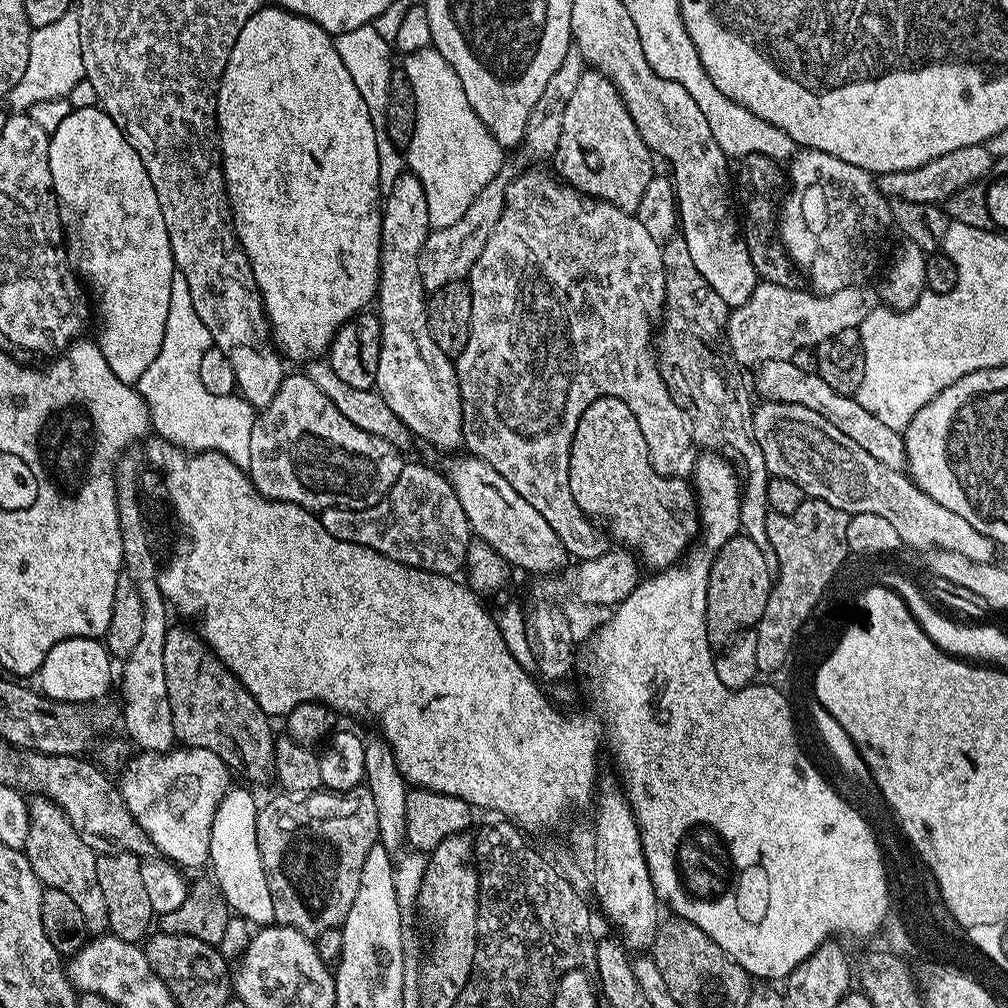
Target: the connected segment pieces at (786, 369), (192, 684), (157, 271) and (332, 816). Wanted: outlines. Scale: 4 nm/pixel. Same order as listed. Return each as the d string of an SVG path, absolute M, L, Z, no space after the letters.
M791 361L767 362L762 366L762 372L765 373L760 384L766 388L765 395L769 399L800 404L816 412L838 417L844 423L848 436L861 444L872 457L882 461L885 469L897 470L896 468L902 468L907 463L904 436L894 428L886 426L884 422L878 422L872 414L863 410L853 397L838 395L819 375L803 374Z
M169 627L162 654L166 670L166 690L172 711L176 740L190 748L205 748L211 752L225 740L232 752L248 767L256 780L264 780L274 768L274 735L270 717L245 690L243 682L218 659L212 647L199 631Z
M80 108L77 112L75 109L69 111L68 115L59 117L58 123L60 125L54 130L51 129L50 132L48 165L52 175L52 190L56 193L57 201L63 205L67 212L66 240L70 245L70 256L78 269L79 275L85 281L88 279L92 283L92 288L96 291L97 298L100 299L100 312L104 315L104 329L101 330L100 337L98 337L101 354L105 356L110 370L121 382L135 385L142 378L142 374L146 374L150 362L154 362L154 358L158 358L158 354L162 350L162 338L166 334L166 314L170 314L170 286L177 271L170 250L170 234L166 230L166 218L162 218L162 206L160 205L162 196L161 193L156 193L156 188L152 185L152 176L148 173L143 158L136 153L135 146L124 137L125 129L119 123L116 125L102 109Z
M366 786L346 792L279 795L259 809L257 818L258 850L273 899L274 920L316 938L319 932L339 929L348 917L366 854L380 839L378 806Z

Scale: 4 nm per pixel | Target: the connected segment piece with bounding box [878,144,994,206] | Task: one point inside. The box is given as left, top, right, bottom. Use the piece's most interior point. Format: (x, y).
(941, 178)

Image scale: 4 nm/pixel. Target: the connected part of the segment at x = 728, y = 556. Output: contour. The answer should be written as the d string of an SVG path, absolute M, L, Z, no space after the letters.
M747 534L730 538L710 560L704 639L713 649L719 650L740 632L755 629L766 610L773 587L774 572L765 549L756 545Z

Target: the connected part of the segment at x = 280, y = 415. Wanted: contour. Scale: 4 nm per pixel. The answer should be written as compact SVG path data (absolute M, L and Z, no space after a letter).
M288 374L278 386L278 394L274 394L270 406L253 419L250 458L246 472L253 489L269 500L280 500L283 504L296 504L309 510L359 510L369 508L371 504L377 504L384 499L386 492L383 487L380 488L380 484L386 462L401 454L401 449L396 448L390 441L376 436L367 427L359 428L350 422L326 393L315 388L314 382L308 376Z

